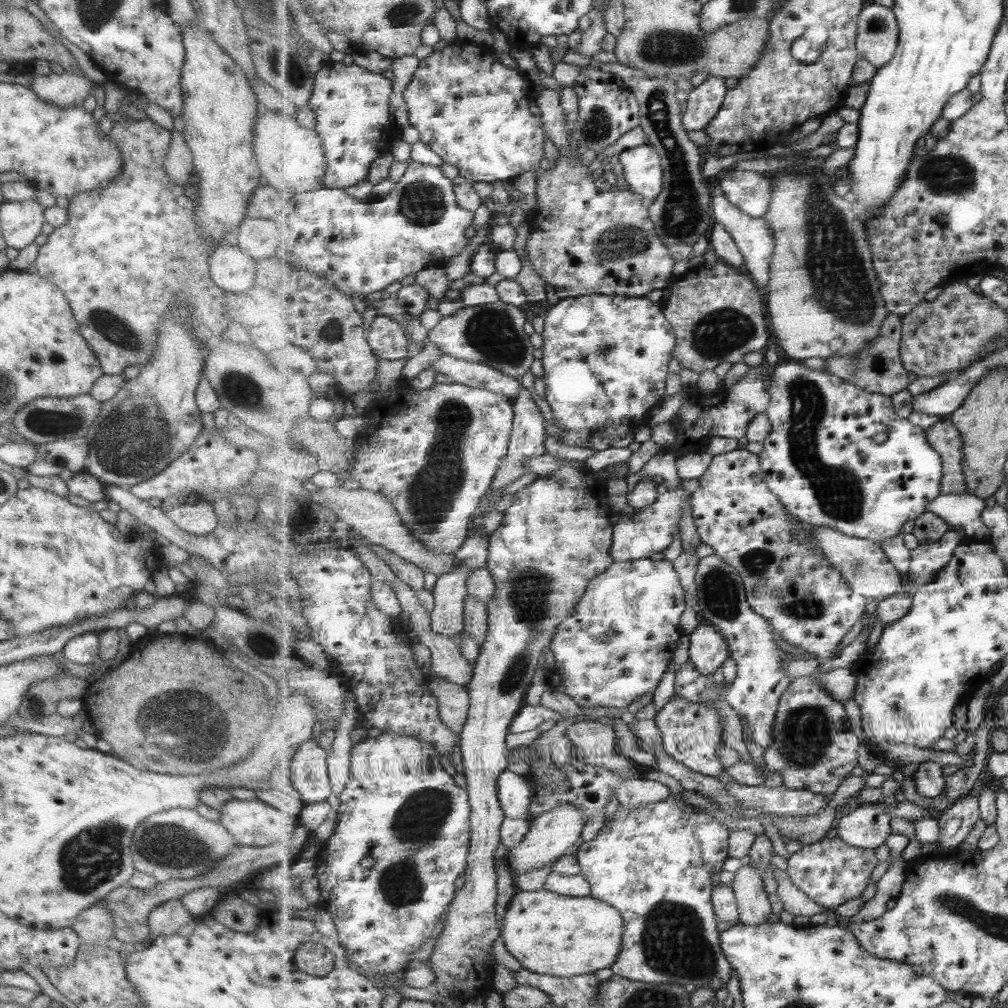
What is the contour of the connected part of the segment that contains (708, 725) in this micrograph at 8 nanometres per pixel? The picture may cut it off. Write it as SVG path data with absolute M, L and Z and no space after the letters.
M675 697L658 711L654 722L662 734L665 753L697 772L722 779L726 767L718 757L718 750L724 746L725 728L723 728L723 716L715 708Z

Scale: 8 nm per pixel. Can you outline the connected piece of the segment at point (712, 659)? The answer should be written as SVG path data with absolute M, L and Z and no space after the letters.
M699 620L690 635L690 661L698 672L710 677L729 657L729 646L723 634L713 624Z

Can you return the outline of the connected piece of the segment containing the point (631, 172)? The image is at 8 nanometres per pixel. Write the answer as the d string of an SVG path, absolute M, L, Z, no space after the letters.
M645 141L642 145L622 151L619 162L630 191L644 196L646 206L650 207L662 193L664 185L662 156L658 150Z

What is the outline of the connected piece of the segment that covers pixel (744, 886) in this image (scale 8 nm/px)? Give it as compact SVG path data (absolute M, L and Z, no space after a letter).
M745 864L736 872L733 891L735 892L741 923L747 926L761 926L769 920L772 912L770 895L765 892L762 874L751 865Z

